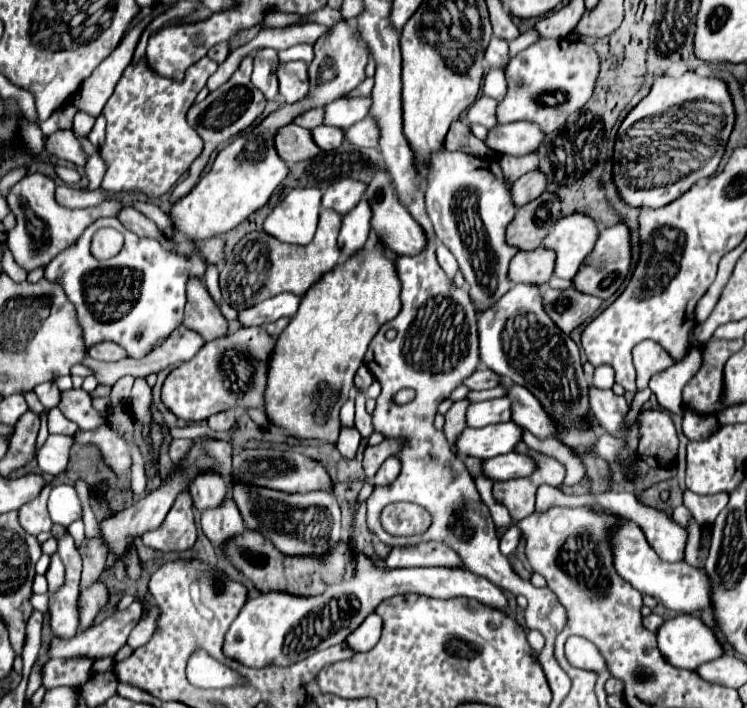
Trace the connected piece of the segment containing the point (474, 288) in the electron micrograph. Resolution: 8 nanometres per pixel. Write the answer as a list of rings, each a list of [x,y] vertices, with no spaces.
[[[432,152],[426,172],[426,210],[434,224],[436,238],[458,260],[458,266],[470,284],[470,298],[474,300],[476,310],[482,312],[482,308],[510,290],[512,284],[506,280],[506,270],[508,262],[518,252],[512,246],[506,246],[506,226],[512,222],[516,206],[510,202],[500,164],[466,152]]]

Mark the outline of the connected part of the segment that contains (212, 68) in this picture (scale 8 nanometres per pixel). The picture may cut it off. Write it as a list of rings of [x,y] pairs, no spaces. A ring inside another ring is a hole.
[[[206,56],[186,70],[186,78],[182,82],[164,78],[158,72],[154,74],[154,70],[146,64],[146,58],[140,58],[136,64],[130,64],[124,70],[122,78],[118,80],[118,84],[114,88],[114,94],[106,102],[106,108],[102,110],[102,114],[106,118],[106,144],[100,148],[100,152],[108,164],[106,176],[102,180],[104,190],[108,190],[108,192],[136,190],[136,192],[144,192],[148,198],[156,198],[156,196],[162,196],[164,192],[168,192],[176,184],[176,180],[188,170],[188,166],[202,152],[204,142],[198,136],[198,132],[186,122],[186,112],[194,104],[196,94],[206,86],[206,80],[216,72],[216,68],[218,68],[218,64]]]

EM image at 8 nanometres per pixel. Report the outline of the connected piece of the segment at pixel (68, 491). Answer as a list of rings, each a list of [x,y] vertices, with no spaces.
[[[56,486],[48,498],[48,512],[54,524],[68,528],[72,522],[82,518],[82,502],[72,486]]]

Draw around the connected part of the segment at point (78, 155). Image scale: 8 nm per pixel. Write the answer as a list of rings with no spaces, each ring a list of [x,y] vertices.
[[[60,130],[52,136],[48,136],[46,138],[46,150],[48,150],[48,154],[62,158],[62,160],[68,160],[68,162],[72,162],[80,168],[84,168],[86,160],[88,160],[78,138],[72,132],[66,132],[66,130]]]

